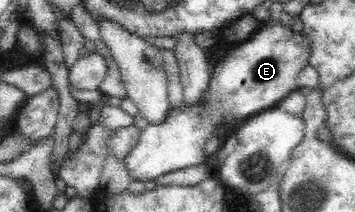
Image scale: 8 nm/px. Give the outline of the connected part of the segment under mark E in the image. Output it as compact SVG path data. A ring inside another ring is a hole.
M271 23L258 28L249 40L230 47L212 66L207 92L197 104L190 107L173 105L162 123L149 123L141 131L137 145L122 161L130 172L131 180L147 183L172 171L205 164L208 139L222 134L222 128L232 130L244 118L278 106L290 92L298 89L296 78L309 64L309 53L305 33L298 34L290 26Z

